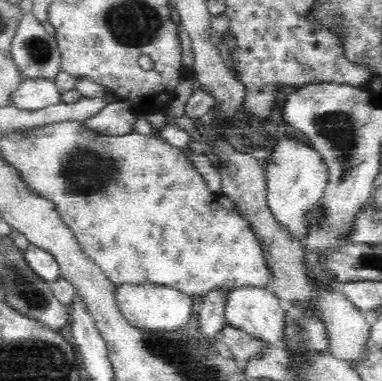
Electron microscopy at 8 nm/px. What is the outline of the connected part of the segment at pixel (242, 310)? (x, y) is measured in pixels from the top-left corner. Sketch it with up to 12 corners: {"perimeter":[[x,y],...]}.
{"perimeter":[[268,287],[226,293],[225,322],[256,339],[284,337],[284,308]]}

